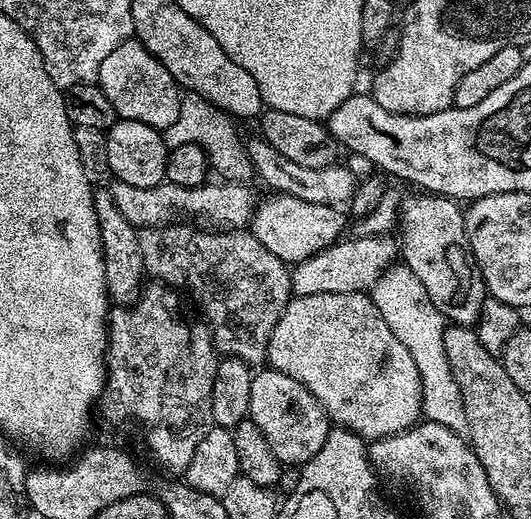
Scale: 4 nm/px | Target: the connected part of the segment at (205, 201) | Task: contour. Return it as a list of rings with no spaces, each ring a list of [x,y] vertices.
[[[113,181],[110,189],[114,204],[122,216],[137,228],[167,226],[175,214],[189,214],[192,218],[205,218],[216,228],[244,228],[252,221],[254,201],[251,185],[230,181],[217,181],[217,186],[205,184],[194,188],[182,188],[170,181],[162,181],[154,188],[134,188],[134,184]]]

